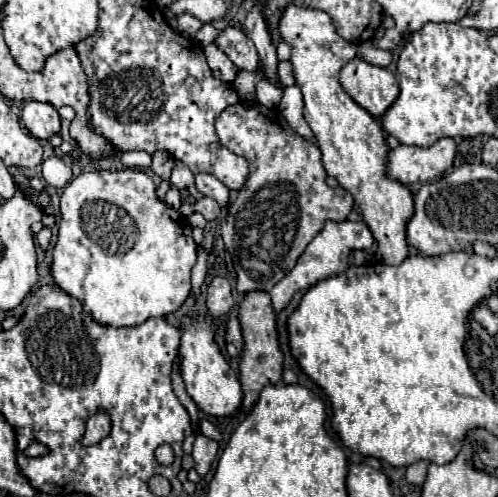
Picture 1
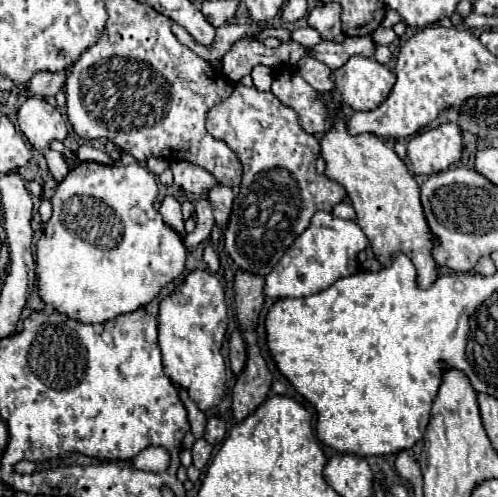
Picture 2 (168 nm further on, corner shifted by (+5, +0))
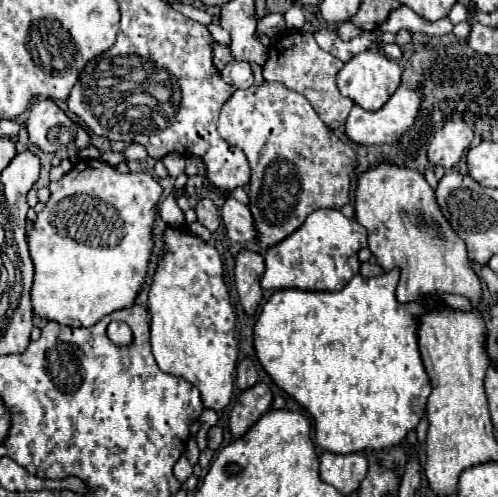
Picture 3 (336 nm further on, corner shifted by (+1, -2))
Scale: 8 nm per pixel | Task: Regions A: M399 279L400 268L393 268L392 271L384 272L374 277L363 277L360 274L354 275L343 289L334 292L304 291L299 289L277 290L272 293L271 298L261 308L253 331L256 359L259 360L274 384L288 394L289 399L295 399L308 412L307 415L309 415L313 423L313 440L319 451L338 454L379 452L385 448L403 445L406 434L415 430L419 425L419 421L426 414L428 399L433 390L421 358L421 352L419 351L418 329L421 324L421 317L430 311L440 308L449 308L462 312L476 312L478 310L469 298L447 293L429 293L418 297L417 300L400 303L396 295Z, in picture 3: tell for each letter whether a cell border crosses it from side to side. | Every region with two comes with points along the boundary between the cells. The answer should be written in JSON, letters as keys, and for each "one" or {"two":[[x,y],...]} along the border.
{"A":"one"}

